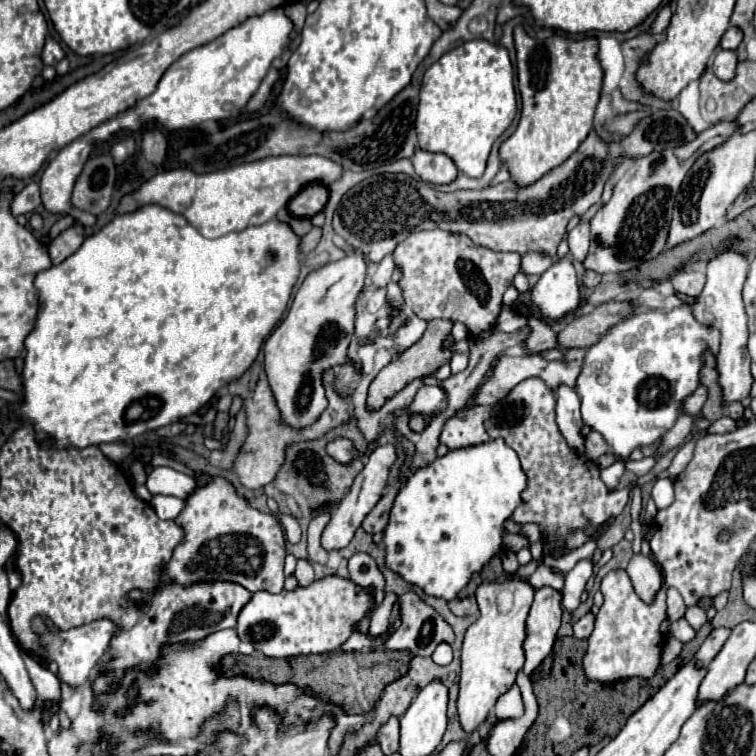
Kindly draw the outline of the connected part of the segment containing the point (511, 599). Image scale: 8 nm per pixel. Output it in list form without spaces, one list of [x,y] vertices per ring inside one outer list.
[[[491,581],[481,583],[475,589],[479,619],[465,633],[461,655],[461,689],[457,699],[461,725],[469,733],[487,719],[489,711],[497,703],[497,697],[515,683],[517,671],[525,663],[525,619],[533,601],[533,593],[535,589],[523,581]]]

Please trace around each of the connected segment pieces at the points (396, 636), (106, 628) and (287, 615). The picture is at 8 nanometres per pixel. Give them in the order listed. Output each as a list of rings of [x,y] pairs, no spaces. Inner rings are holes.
[[[407,591],[399,597],[399,617],[401,617],[399,629],[385,643],[389,651],[409,651],[415,655],[429,657],[439,643],[453,645],[453,629],[449,627],[449,623],[445,623],[445,619],[441,619],[441,615],[433,607],[421,601],[421,597],[415,591]]]
[[[37,617],[33,621],[33,629],[41,635],[41,643],[47,647],[47,657],[55,659],[55,663],[59,665],[61,681],[69,683],[71,687],[79,687],[79,685],[83,685],[87,681],[87,677],[91,677],[93,667],[99,663],[99,659],[109,649],[109,641],[117,633],[119,627],[111,619],[97,619],[97,621],[91,621],[91,623],[81,625],[81,627],[73,627],[73,629],[59,631],[59,633],[51,633],[45,627],[43,619]]]
[[[337,575],[313,581],[309,587],[297,587],[295,591],[281,591],[277,595],[257,591],[237,617],[237,635],[241,641],[251,643],[255,651],[267,657],[283,659],[295,655],[311,655],[337,651],[341,643],[355,631],[355,623],[373,607],[373,595],[365,587],[355,585],[351,579]]]

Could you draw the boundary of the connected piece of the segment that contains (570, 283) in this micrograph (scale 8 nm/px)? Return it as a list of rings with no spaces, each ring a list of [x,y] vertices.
[[[569,255],[551,263],[531,289],[531,299],[547,321],[557,321],[579,307],[579,283]]]

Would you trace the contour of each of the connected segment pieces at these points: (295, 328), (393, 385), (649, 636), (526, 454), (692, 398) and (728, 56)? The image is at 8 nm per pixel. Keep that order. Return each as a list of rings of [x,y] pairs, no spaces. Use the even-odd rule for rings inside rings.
[[[361,253],[345,255],[311,271],[299,287],[287,317],[263,345],[265,371],[281,417],[291,427],[311,425],[327,407],[321,373],[347,361],[347,347],[355,325],[355,301],[363,289],[367,265]]]
[[[435,319],[435,321],[429,321],[427,323],[427,331],[425,335],[421,337],[419,343],[415,343],[411,349],[407,349],[403,355],[399,355],[395,361],[391,361],[385,369],[381,369],[381,373],[375,377],[375,381],[371,383],[369,387],[369,407],[377,409],[385,403],[385,399],[389,399],[393,393],[401,391],[409,381],[421,377],[421,375],[433,375],[435,369],[443,363],[449,363],[451,359],[451,351],[449,351],[449,345],[445,349],[441,349],[447,333],[451,331],[451,321],[445,321],[445,319]]]
[[[615,569],[601,579],[601,593],[605,601],[595,617],[595,629],[587,639],[587,653],[583,657],[585,679],[599,683],[625,681],[633,677],[651,679],[659,669],[665,641],[665,635],[659,631],[663,619],[667,619],[665,591],[661,589],[655,601],[645,605],[645,601],[635,593],[627,571]]]
[[[531,377],[521,381],[505,399],[497,401],[493,415],[485,429],[491,439],[503,439],[519,459],[529,483],[521,493],[523,503],[513,511],[511,519],[515,523],[537,523],[543,543],[559,541],[563,551],[573,551],[587,543],[597,527],[601,527],[611,517],[617,517],[627,503],[627,489],[609,493],[599,477],[599,467],[575,453],[561,435],[555,415],[553,415],[553,391],[543,379]]]
[[[699,385],[697,391],[685,399],[683,413],[691,413],[691,415],[701,413],[701,407],[705,405],[705,401],[707,401],[707,387],[705,385]]]
[[[717,51],[713,59],[713,73],[721,81],[731,81],[735,77],[735,67],[737,67],[735,51]]]

